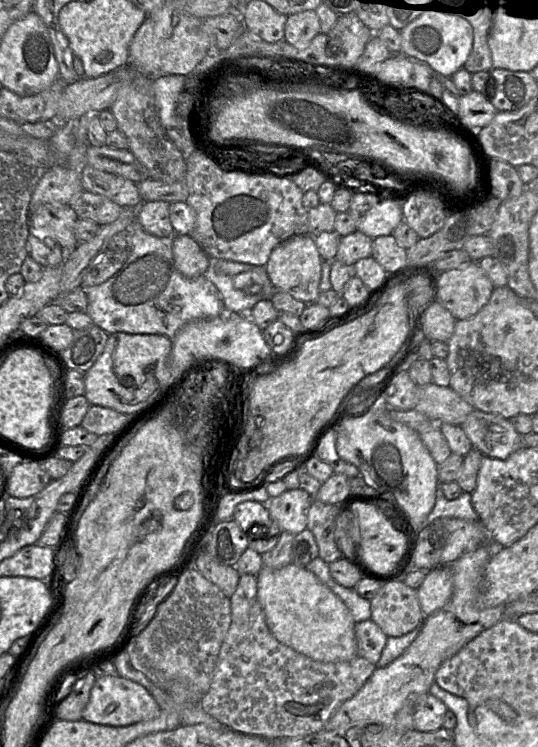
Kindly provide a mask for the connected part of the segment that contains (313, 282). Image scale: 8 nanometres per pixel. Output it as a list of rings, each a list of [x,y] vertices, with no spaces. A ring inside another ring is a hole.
[[[297,235],[281,242],[273,249],[265,267],[276,291],[286,292],[305,304],[317,301],[320,294],[322,258],[312,235]]]

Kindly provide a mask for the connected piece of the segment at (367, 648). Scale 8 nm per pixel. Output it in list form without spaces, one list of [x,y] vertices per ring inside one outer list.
[[[369,619],[356,623],[355,638],[358,656],[377,665],[386,646],[388,636],[372,619]]]

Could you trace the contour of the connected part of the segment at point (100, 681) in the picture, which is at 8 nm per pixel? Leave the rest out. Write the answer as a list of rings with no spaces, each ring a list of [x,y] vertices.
[[[120,675],[97,677],[82,719],[108,726],[128,726],[159,717],[161,708],[151,693],[141,684]]]

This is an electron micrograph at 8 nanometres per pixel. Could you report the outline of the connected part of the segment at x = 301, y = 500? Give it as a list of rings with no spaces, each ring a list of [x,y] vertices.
[[[302,488],[286,490],[266,504],[272,521],[277,522],[281,531],[299,534],[307,528],[308,511],[313,497]]]

